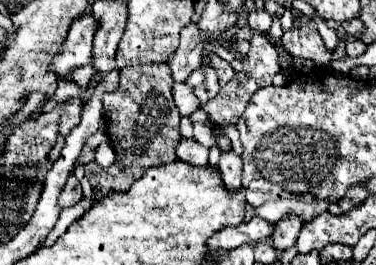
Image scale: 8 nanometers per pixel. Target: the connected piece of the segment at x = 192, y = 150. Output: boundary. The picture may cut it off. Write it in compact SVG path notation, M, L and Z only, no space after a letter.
M180 138L180 144L176 146L176 154L180 160L194 164L194 166L208 164L208 148L196 142L196 138Z

